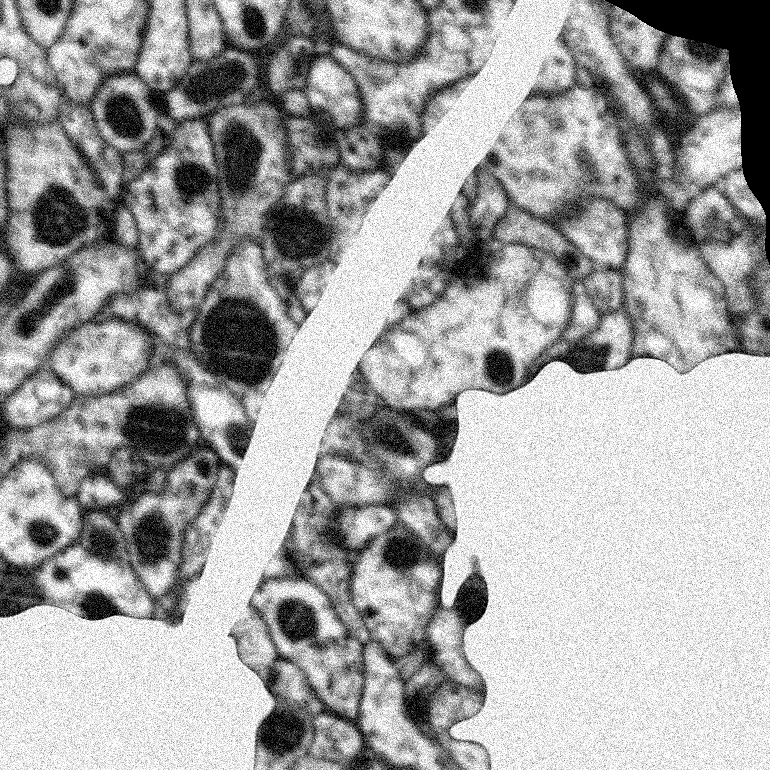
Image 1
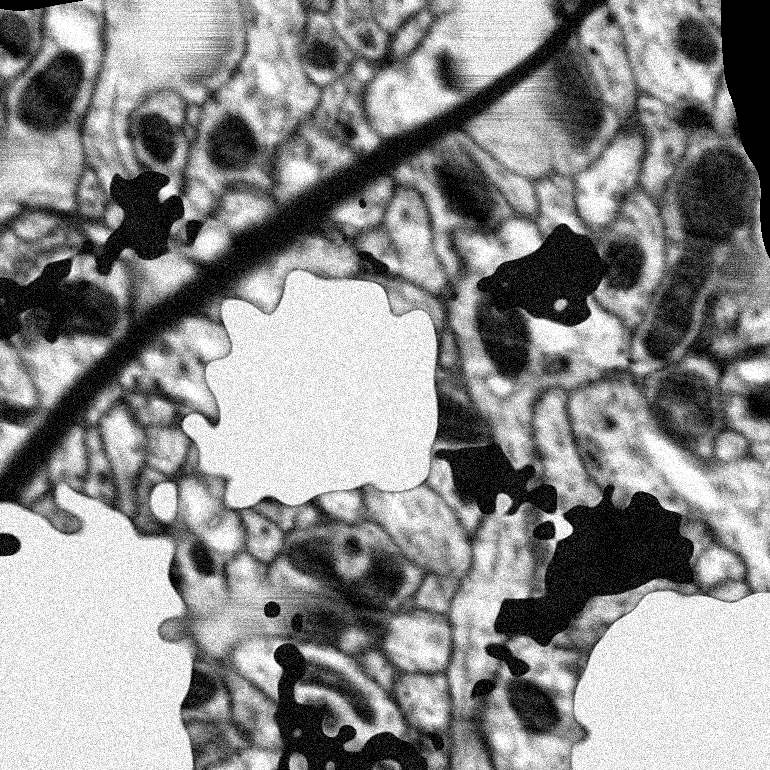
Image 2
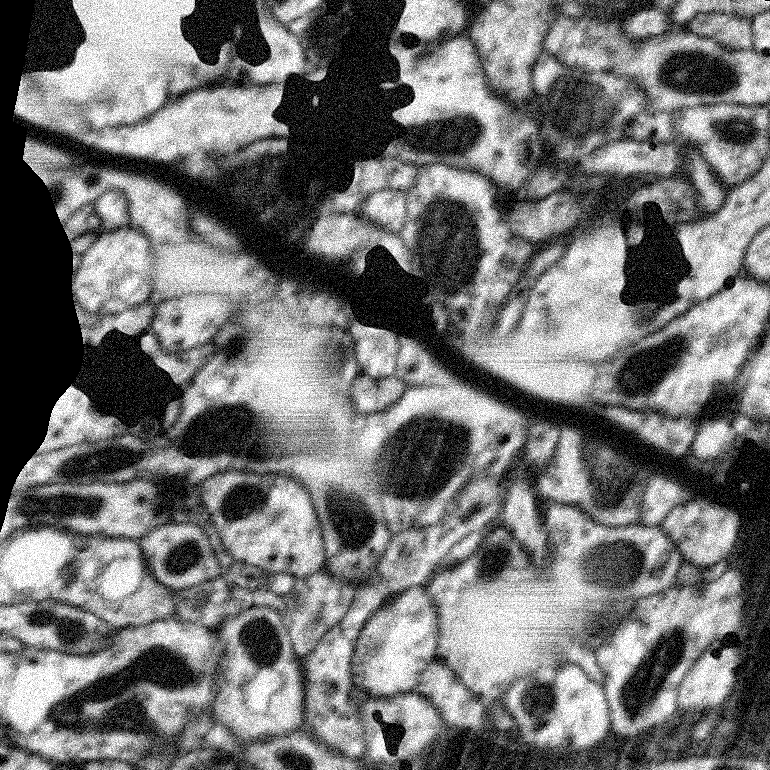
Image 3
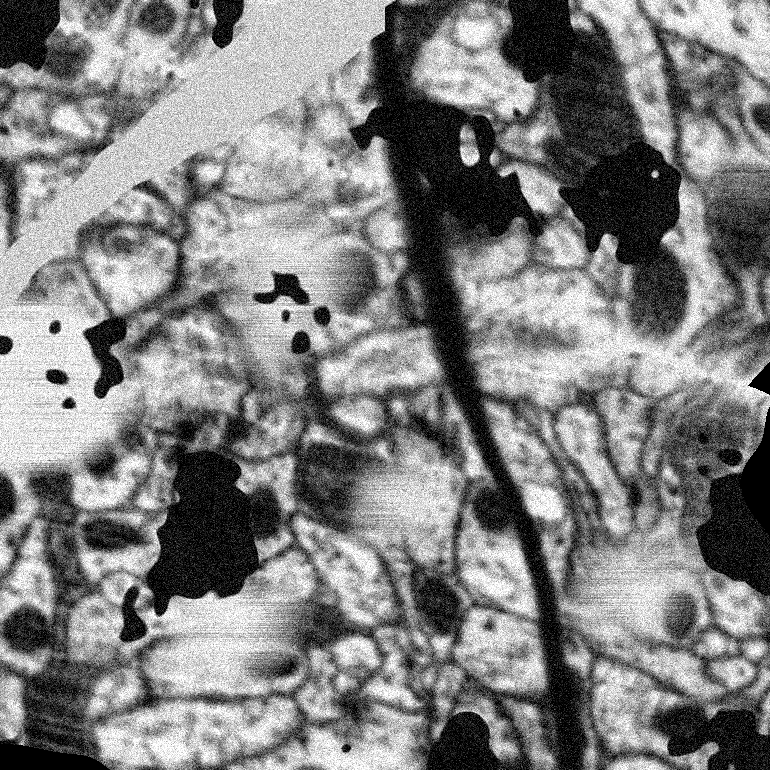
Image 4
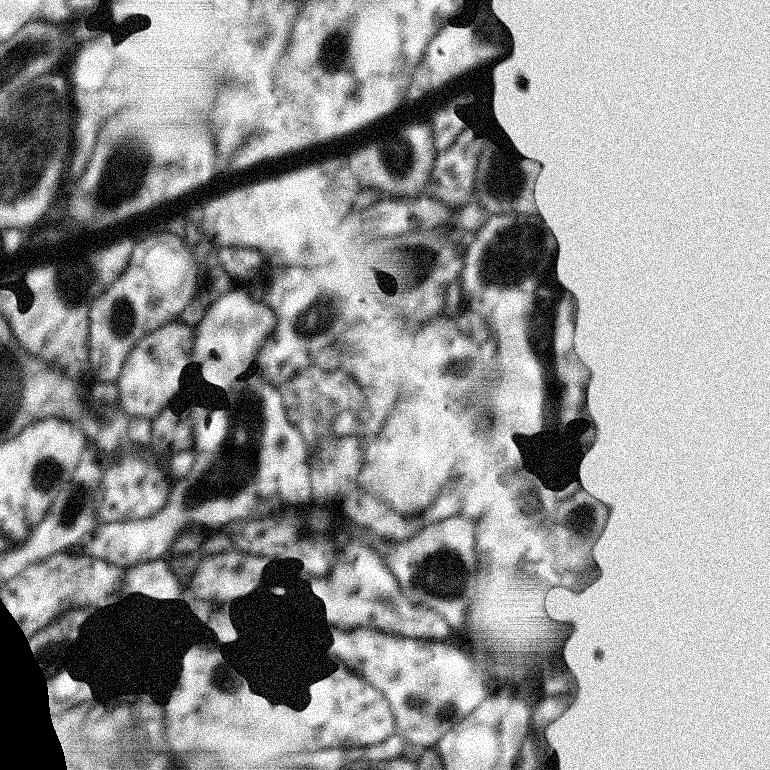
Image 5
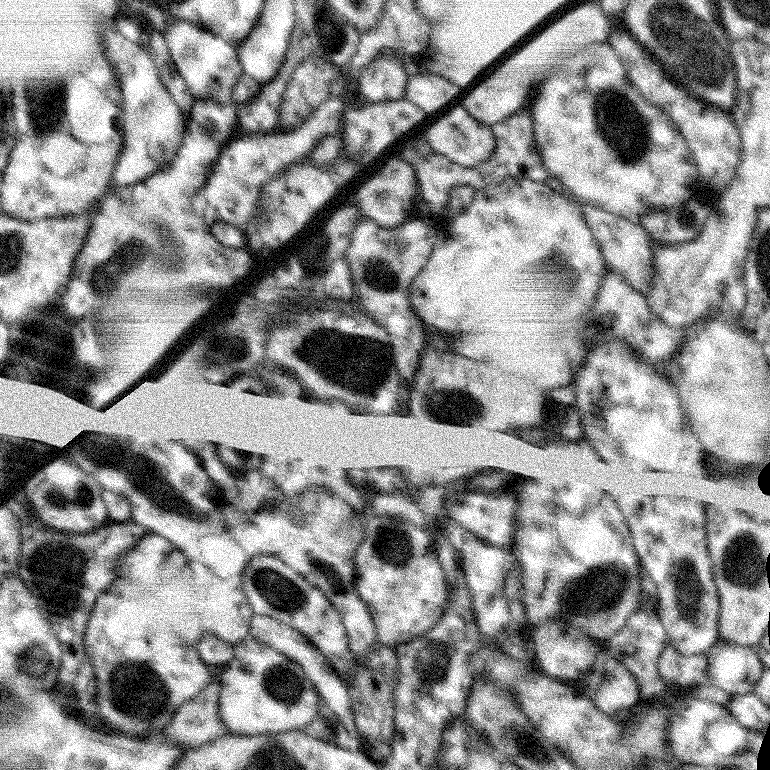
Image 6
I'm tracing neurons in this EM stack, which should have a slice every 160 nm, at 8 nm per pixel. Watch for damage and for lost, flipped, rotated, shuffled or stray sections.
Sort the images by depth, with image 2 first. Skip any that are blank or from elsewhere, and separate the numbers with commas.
2, 4, 3, 1, 6, 5

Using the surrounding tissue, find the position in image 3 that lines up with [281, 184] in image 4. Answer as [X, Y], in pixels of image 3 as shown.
[307, 532]

